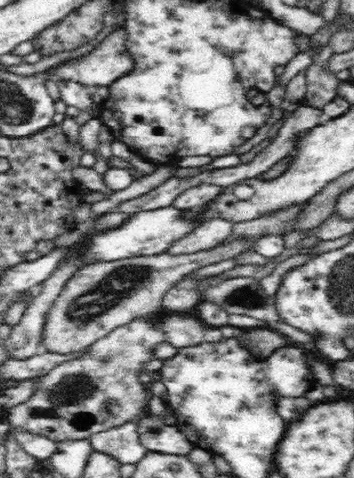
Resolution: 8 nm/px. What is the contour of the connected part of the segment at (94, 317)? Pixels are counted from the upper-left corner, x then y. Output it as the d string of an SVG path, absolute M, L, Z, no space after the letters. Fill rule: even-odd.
M233 243L229 247L217 246L193 253L167 252L79 267L45 312L40 341L42 349L59 355L86 351L92 343L110 335L117 327L127 325L134 317L163 311L160 307L163 295L187 273L234 259L251 245L253 243Z

